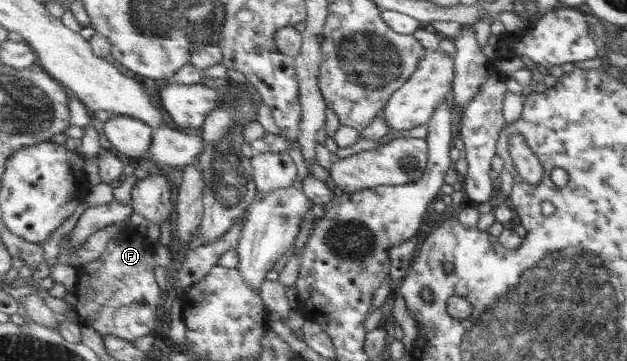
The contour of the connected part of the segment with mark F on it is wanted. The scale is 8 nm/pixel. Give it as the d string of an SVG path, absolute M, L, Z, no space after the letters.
M126 228L109 242L106 252L98 259L88 263L85 269L79 270L79 285L75 290L79 301L75 311L79 315L81 325L101 332L104 336L116 336L126 341L135 342L157 331L157 311L161 306L161 285L155 275L157 261L153 256L157 244L145 234L128 231Z

